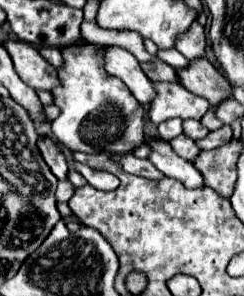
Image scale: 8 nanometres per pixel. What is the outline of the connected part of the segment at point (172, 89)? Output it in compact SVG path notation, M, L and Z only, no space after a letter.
M154 83L156 97L150 101L150 121L160 123L172 117L178 119L202 119L202 115L210 109L206 99L192 95L180 83Z

